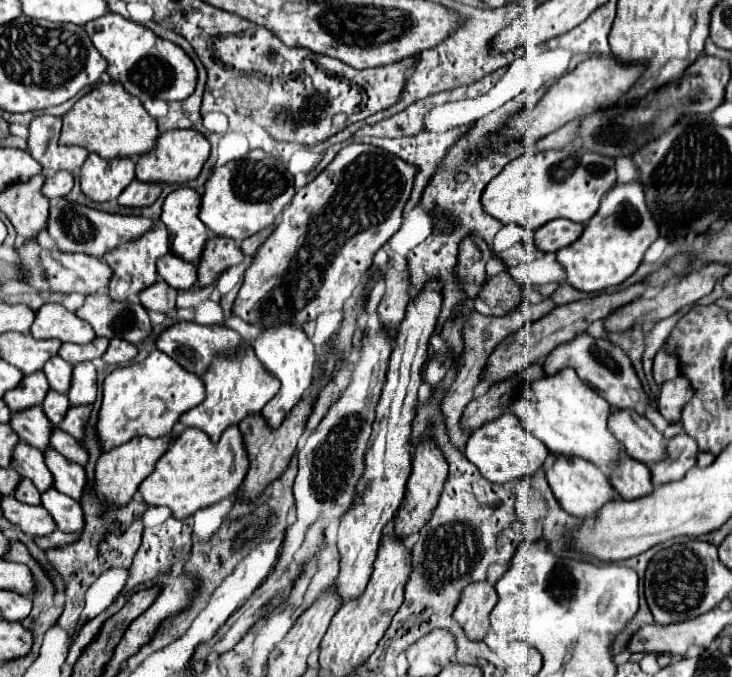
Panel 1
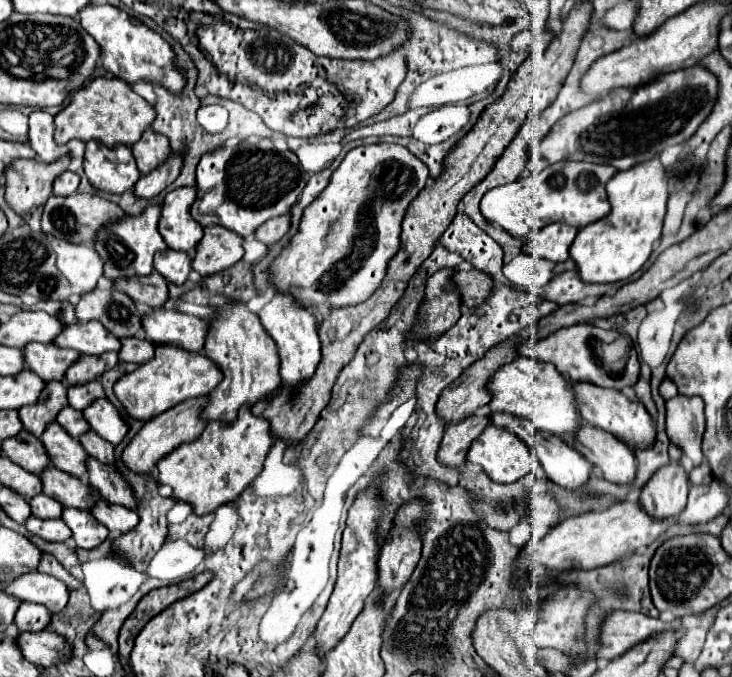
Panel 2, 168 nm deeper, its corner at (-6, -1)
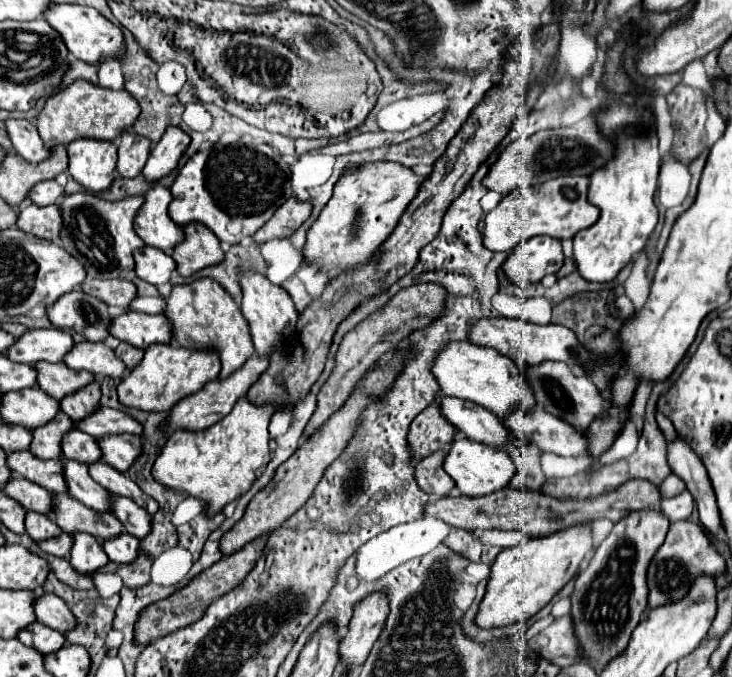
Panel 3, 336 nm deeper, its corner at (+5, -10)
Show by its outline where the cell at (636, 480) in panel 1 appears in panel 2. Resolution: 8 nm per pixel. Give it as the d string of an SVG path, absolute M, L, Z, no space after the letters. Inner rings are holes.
M586 426L580 430L576 450L582 450L582 454L594 464L596 470L602 472L608 482L620 486L634 482L638 460L634 452L628 450L628 446L624 446L618 438L612 438L612 434Z

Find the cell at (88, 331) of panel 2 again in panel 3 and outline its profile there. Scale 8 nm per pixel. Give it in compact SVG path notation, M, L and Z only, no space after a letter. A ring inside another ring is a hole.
M77 343L73 351L65 357L65 365L73 369L85 369L99 377L123 377L127 371L125 363L115 357L115 353L103 343Z

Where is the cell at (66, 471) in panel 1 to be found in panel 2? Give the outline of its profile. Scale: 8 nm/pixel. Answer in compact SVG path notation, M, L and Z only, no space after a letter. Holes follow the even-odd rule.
M94 490L94 504L90 506L92 516L102 522L108 530L112 530L112 534L122 534L132 530L132 526L136 526L138 522L138 514L122 504L112 504L108 502L104 496L100 496L100 492Z

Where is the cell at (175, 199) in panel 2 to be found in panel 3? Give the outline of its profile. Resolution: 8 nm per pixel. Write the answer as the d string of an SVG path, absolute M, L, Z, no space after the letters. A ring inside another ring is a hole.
M153 183L145 193L145 203L137 211L135 217L135 233L151 247L159 247L161 251L173 251L173 247L181 241L181 227L169 219L169 189L159 183Z

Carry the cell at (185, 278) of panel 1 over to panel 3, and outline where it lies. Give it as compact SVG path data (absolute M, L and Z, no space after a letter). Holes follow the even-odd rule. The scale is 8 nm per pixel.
M145 245L145 247L139 247L133 253L133 257L135 257L135 273L139 279L143 279L151 285L169 283L171 271L175 269L175 263L165 251L151 247L151 245Z

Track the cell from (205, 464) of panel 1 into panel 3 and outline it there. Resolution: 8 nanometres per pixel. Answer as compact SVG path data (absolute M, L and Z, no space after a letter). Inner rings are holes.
M241 397L233 411L213 427L203 431L173 431L153 465L153 477L173 491L205 499L207 513L215 515L215 511L221 511L229 501L247 493L255 481L255 469L269 463L267 427L273 409L269 403L255 405L249 403L247 397Z

